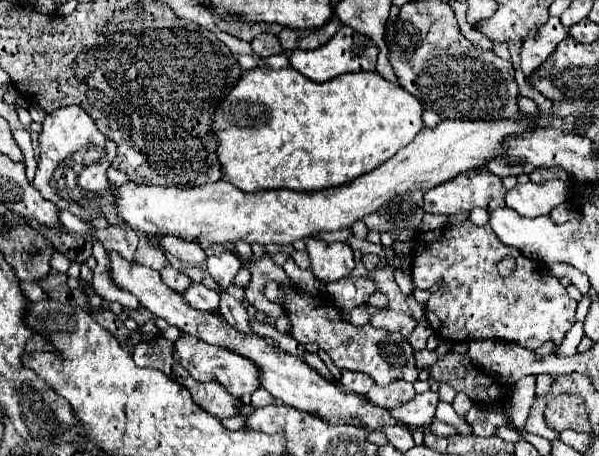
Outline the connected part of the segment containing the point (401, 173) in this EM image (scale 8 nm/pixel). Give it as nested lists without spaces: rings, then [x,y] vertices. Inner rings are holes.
[[[534,116],[532,120],[524,120],[524,124],[512,124],[506,120],[506,124],[500,122],[472,122],[472,120],[442,120],[436,128],[424,128],[416,140],[412,140],[408,146],[398,150],[390,160],[386,160],[382,166],[376,170],[348,182],[342,186],[334,186],[330,190],[320,190],[320,192],[296,192],[296,190],[260,190],[260,192],[242,192],[230,180],[222,178],[214,184],[204,184],[196,188],[166,188],[166,186],[138,186],[134,182],[128,182],[124,186],[114,186],[112,194],[116,196],[116,210],[118,216],[124,218],[130,228],[136,232],[146,232],[146,234],[172,234],[188,242],[198,242],[198,244],[228,244],[228,242],[238,242],[244,240],[248,244],[292,244],[294,240],[304,240],[312,238],[322,232],[334,232],[334,230],[344,230],[352,228],[354,222],[362,220],[364,216],[376,212],[380,206],[384,206],[388,200],[392,200],[400,192],[414,192],[414,190],[430,190],[442,182],[452,180],[460,172],[466,170],[476,170],[482,164],[488,162],[488,158],[494,158],[502,152],[500,142],[508,134],[518,134],[534,126]]]

